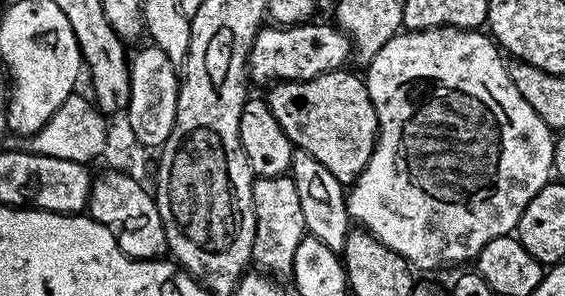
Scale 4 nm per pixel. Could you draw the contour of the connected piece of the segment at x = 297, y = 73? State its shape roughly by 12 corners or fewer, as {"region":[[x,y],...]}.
{"region":[[268,24],[248,53],[264,85],[339,73],[353,56],[335,24]]}

